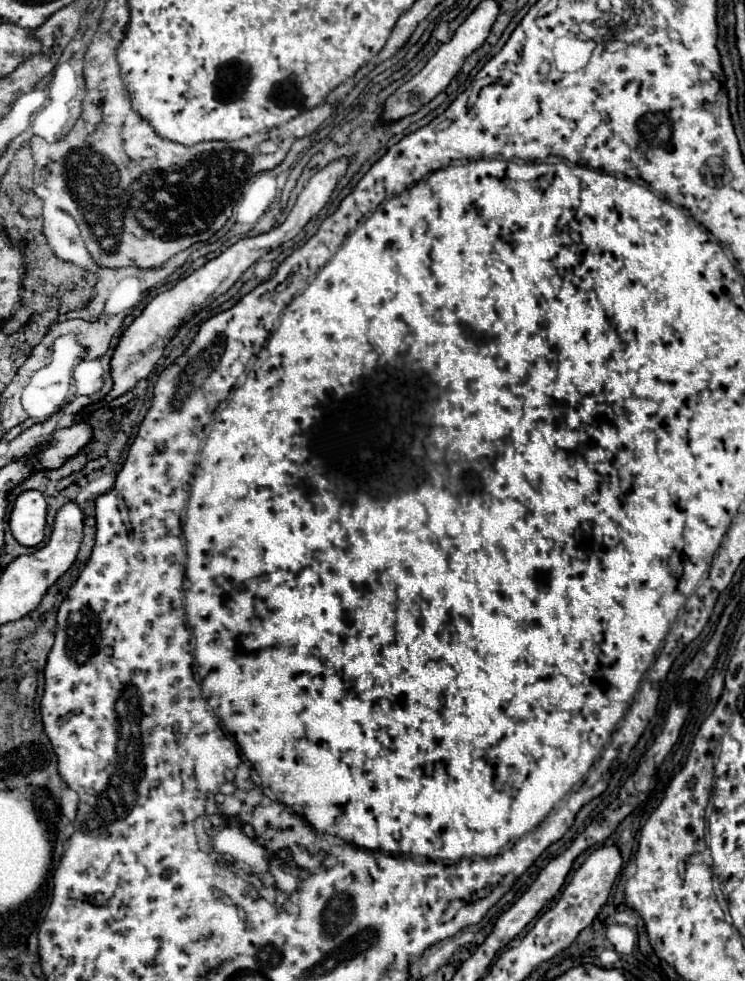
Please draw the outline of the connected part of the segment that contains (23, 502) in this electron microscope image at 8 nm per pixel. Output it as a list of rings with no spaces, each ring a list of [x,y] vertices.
[[[23,491],[15,499],[15,507],[9,515],[9,527],[13,537],[25,545],[35,547],[45,535],[45,499],[39,491]]]

